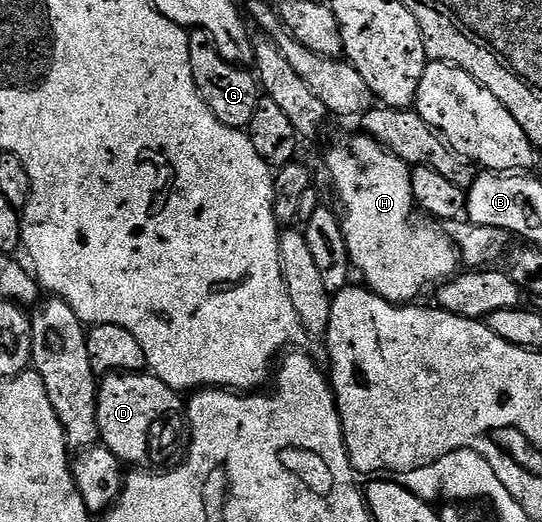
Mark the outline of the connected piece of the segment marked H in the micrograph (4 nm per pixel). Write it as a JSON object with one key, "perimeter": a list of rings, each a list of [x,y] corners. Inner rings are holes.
{"perimeter":[[[365,132],[338,138],[326,154],[326,170],[334,181],[334,190],[342,201],[340,219],[343,238],[350,253],[350,264],[362,273],[361,281],[384,300],[395,304],[410,304],[421,290],[437,287],[460,270],[460,251],[437,221],[427,220],[416,209],[412,192],[412,167],[396,157]]]}

